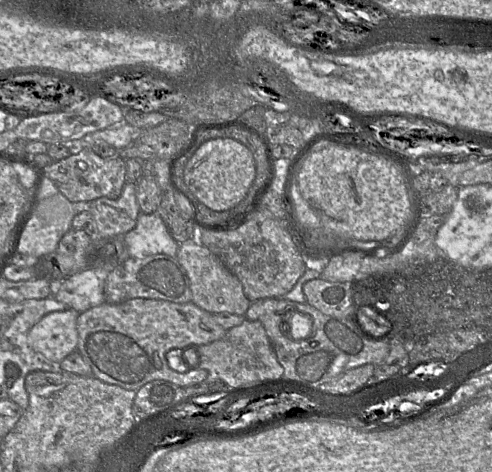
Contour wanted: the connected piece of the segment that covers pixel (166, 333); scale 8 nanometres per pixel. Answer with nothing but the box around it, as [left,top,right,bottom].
[77,298,227,391]

